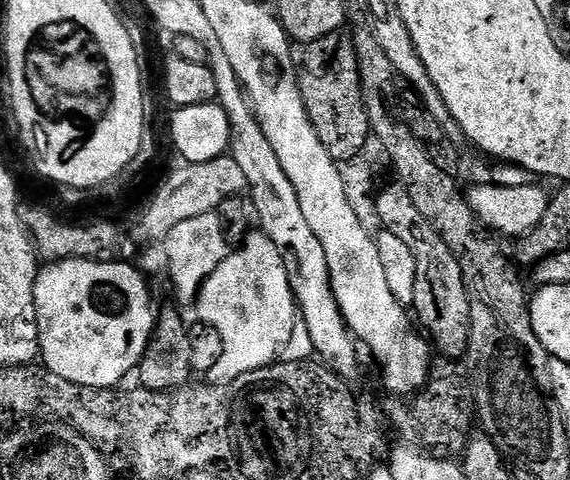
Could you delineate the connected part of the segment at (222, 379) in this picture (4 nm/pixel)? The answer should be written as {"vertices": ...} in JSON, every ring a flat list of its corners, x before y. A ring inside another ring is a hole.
{"vertices":[[260,231,250,232,240,247,234,248,225,260,217,262,213,274,203,282,197,299,200,324,219,331,223,339,223,355,207,374,208,380,215,385,228,385,251,371,274,364,278,360,277,352,292,339,293,328,299,325,297,298,293,296,287,267,275,243,271,243,271,239]]}

